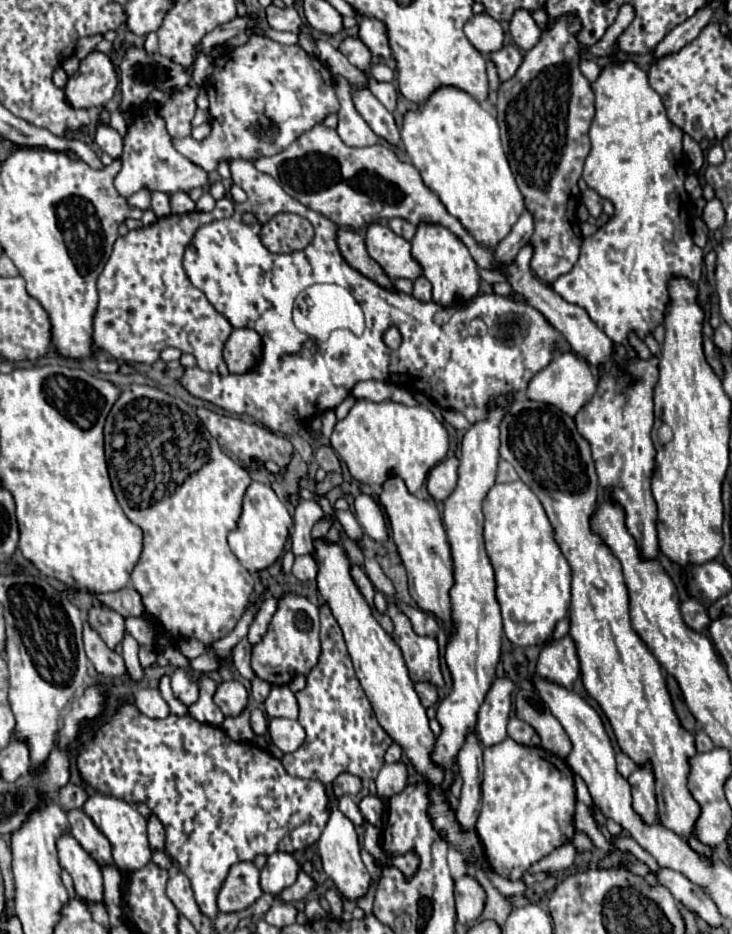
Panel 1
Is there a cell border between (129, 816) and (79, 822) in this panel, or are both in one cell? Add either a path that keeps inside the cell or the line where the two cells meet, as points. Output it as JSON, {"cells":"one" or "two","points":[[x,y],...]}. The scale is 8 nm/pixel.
{"cells":"two","points":[[82,809],[90,817],[90,820],[94,822],[96,828],[110,841],[115,865]]}

